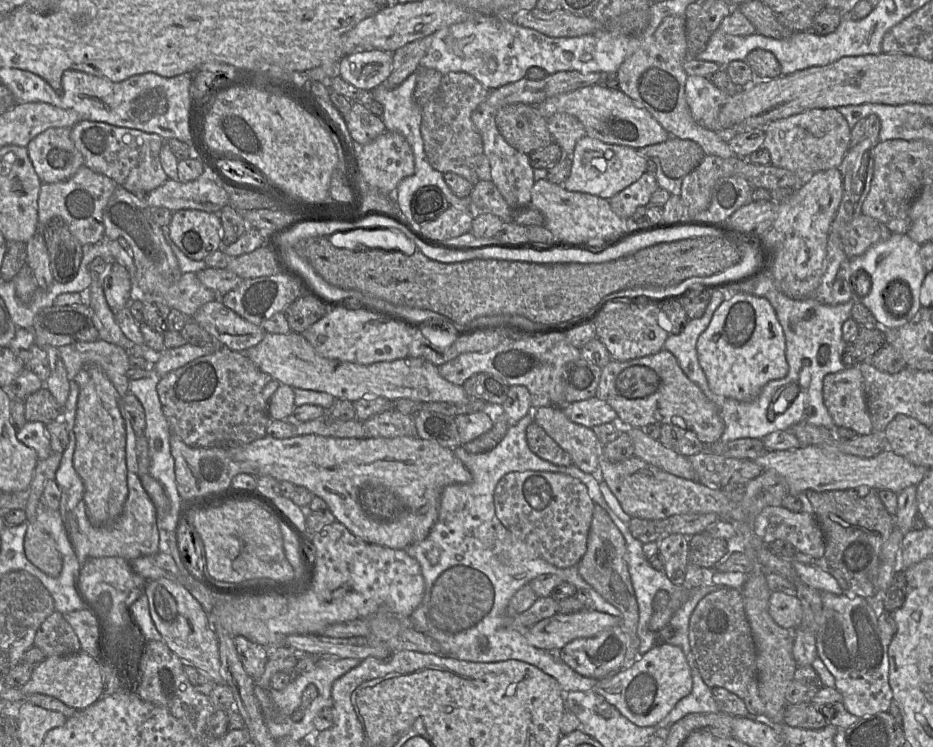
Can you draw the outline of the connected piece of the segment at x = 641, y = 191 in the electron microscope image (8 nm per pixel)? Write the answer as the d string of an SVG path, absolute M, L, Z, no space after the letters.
M646 171L636 182L609 199L613 211L623 220L631 218L639 206L650 204L650 198L657 189L655 175Z

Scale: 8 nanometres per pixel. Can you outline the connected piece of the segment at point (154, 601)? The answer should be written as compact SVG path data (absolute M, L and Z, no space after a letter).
M165 578L146 580L144 593L151 618L169 649L184 663L191 663L203 671L215 684L224 684L219 642L202 605L182 585Z

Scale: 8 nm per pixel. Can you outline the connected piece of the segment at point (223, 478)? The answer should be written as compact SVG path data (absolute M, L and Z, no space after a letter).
M171 432L170 450L174 458L178 493L186 506L199 500L214 499L233 491L232 479L240 473L256 476L256 471L250 463L233 460L227 448L193 448L186 445L175 433Z

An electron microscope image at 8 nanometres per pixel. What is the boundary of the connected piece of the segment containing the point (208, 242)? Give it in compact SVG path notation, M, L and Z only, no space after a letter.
M184 209L173 213L167 226L174 244L190 259L204 260L222 247L218 213Z

